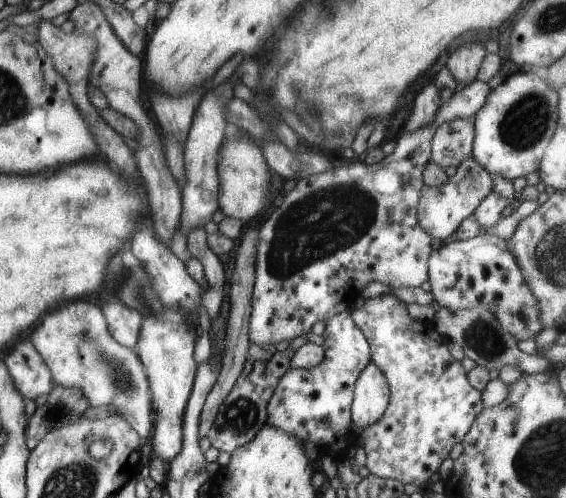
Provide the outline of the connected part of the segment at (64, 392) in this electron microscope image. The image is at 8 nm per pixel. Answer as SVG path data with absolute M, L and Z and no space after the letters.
M55 386L48 395L48 401L37 405L34 415L29 418L25 433L28 450L34 450L50 429L81 419L82 413L90 407L88 399L78 387Z

